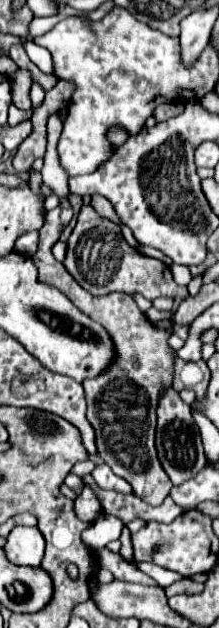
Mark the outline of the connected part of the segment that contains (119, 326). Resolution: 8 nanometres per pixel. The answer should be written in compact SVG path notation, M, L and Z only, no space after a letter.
M51 113L47 121L49 131L49 143L45 153L45 165L41 169L43 183L51 187L51 191L61 199L59 207L47 213L45 225L41 227L41 243L39 251L33 255L33 261L39 269L41 281L47 281L55 287L59 287L85 315L89 315L93 321L101 323L113 337L117 345L117 361L109 367L107 373L99 375L97 379L89 379L83 383L85 395L87 395L87 419L95 427L97 435L97 449L99 457L125 481L131 483L133 493L141 497L147 505L161 505L165 497L171 491L171 481L167 473L163 471L157 451L155 451L155 407L161 389L171 385L173 379L173 349L167 345L169 333L163 329L157 329L143 311L135 305L131 295L125 293L109 293L105 297L95 297L87 293L59 263L51 247L59 239L59 227L67 225L73 217L73 209L69 203L69 187L67 187L67 173L61 169L57 159L57 141L63 129L63 121L59 113Z

